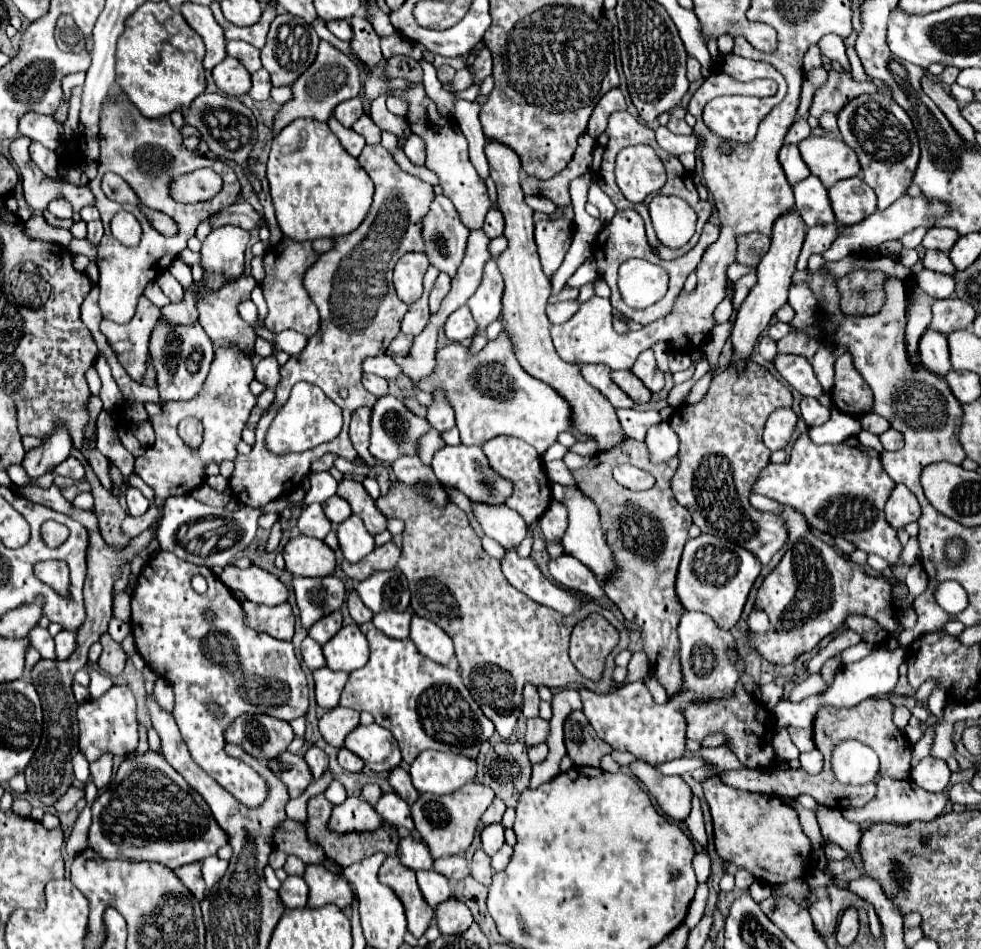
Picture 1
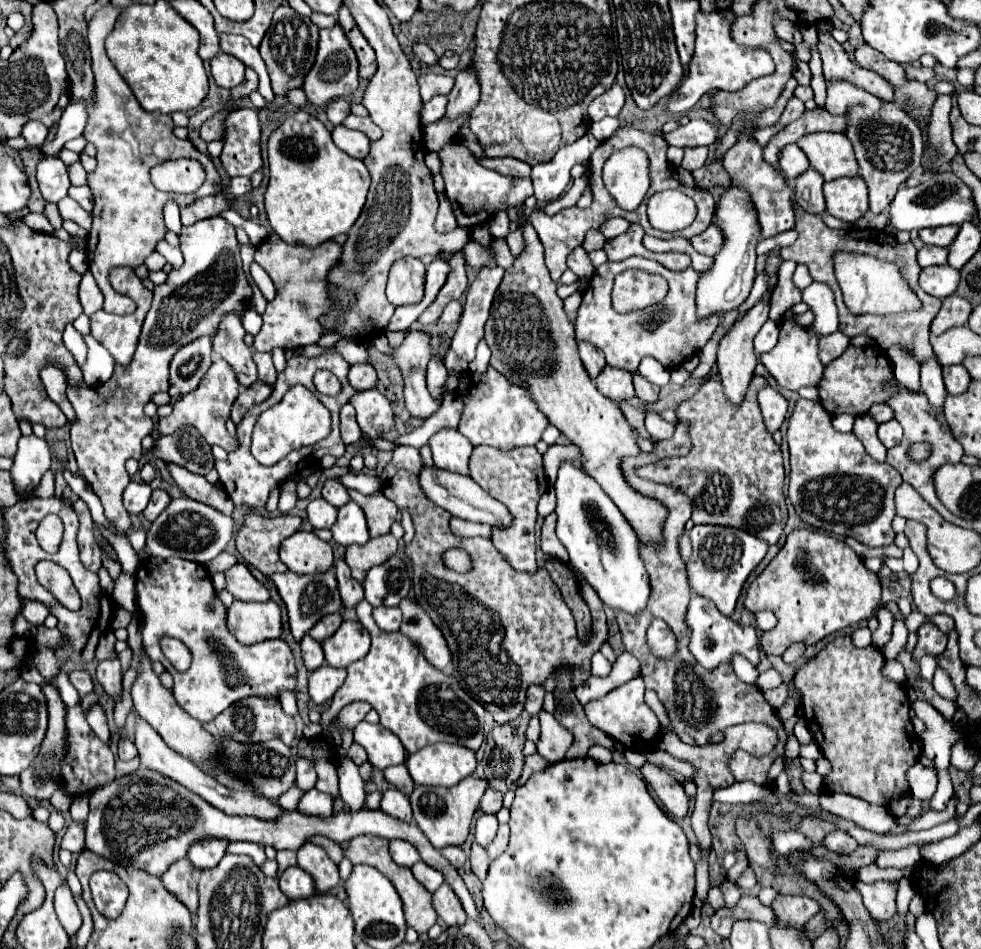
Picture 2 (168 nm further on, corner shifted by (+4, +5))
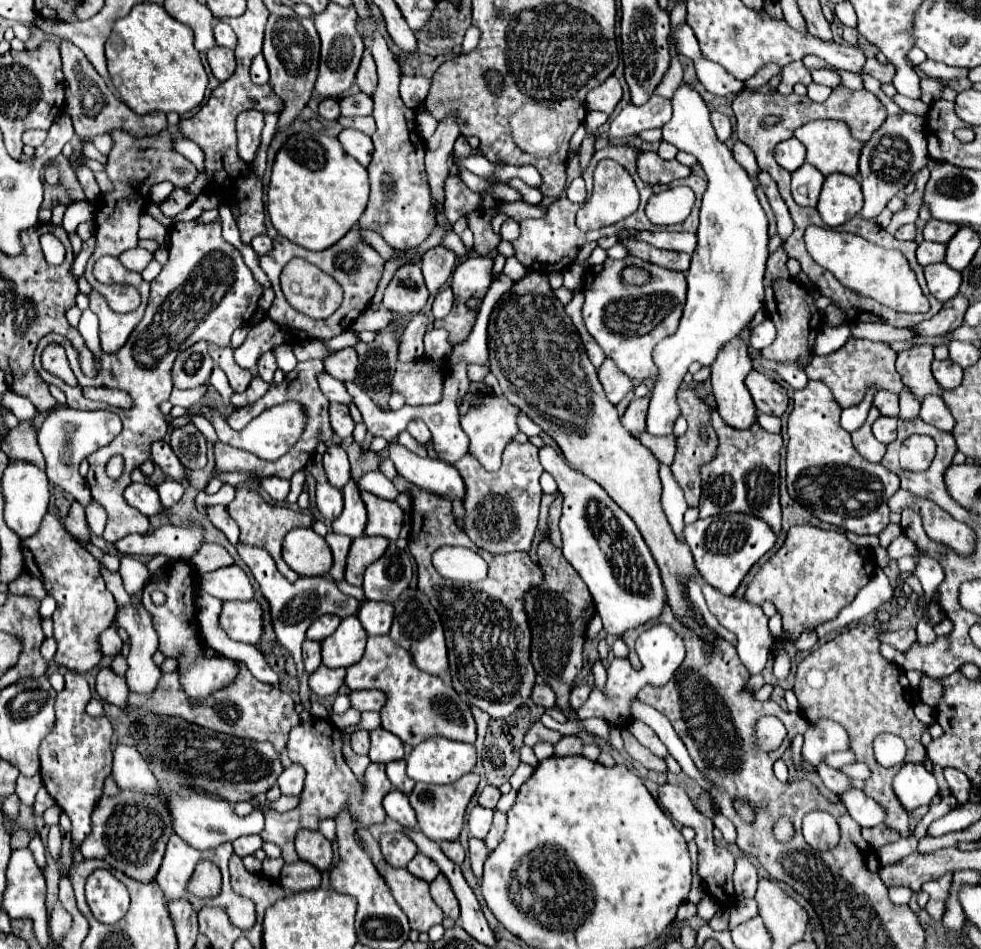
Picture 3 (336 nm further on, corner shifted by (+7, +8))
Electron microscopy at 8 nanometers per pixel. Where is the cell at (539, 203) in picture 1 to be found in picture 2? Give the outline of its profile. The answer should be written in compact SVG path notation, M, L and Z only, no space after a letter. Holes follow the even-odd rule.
M455 138L449 140L437 154L441 160L441 176L445 180L445 194L451 202L453 214L461 228L475 228L487 222L495 212L507 212L509 208L523 204L525 198L533 196L531 178L511 178L499 172L489 172L477 162L473 152Z

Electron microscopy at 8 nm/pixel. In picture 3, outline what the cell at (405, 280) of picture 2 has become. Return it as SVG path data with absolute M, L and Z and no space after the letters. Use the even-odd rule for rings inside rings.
M402 265L384 291L382 305L398 317L420 313L430 293L424 285L424 277L418 265Z

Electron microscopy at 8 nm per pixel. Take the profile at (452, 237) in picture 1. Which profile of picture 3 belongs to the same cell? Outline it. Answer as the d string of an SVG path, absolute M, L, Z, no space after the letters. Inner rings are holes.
M416 313L400 337L400 345L398 345L400 361L416 361L416 357L424 355L422 337L426 329L428 329L428 317L424 313Z

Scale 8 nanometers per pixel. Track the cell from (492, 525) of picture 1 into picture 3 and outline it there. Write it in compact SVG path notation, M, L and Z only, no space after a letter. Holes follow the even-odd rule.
M396 441L388 445L388 457L396 471L416 487L444 495L452 501L464 497L464 481L450 463L440 459L422 459Z

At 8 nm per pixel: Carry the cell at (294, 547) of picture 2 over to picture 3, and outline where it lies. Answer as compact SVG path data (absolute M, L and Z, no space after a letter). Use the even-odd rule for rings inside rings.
M292 529L284 537L282 557L288 567L302 577L328 573L332 567L332 553L328 549L328 543L312 529Z

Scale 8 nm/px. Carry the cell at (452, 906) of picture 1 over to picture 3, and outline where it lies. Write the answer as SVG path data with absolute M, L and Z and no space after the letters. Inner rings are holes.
M440 873L432 883L430 883L430 893L432 893L432 899L436 901L436 905L444 911L446 917L452 917L452 919L458 919L460 915L460 907L458 907L458 899L446 879L444 873Z

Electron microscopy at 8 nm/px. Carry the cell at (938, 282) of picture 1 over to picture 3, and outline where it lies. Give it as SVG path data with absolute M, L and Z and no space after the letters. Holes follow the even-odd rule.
M934 263L924 267L924 275L928 281L930 293L942 303L952 299L958 293L962 283L962 275L958 271L952 271L946 263Z

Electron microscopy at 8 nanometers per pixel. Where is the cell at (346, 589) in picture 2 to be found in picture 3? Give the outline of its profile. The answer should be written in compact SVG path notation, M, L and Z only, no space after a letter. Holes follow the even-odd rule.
M328 533L328 535L326 535L326 543L328 543L328 547L332 549L332 555L334 555L334 565L332 565L332 569L330 569L330 575L332 575L332 579L340 581L340 579L344 579L346 555L348 555L352 537L348 537L348 535L338 535L338 533Z

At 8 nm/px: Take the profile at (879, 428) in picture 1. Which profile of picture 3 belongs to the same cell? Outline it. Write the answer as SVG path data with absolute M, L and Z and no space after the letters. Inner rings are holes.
M878 391L874 397L874 405L880 409L882 415L896 417L898 415L898 395L890 391Z

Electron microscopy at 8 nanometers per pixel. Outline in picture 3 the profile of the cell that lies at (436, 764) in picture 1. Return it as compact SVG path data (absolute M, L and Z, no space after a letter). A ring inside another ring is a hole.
M432 737L416 745L406 763L410 779L432 785L448 785L474 769L476 749L470 743Z

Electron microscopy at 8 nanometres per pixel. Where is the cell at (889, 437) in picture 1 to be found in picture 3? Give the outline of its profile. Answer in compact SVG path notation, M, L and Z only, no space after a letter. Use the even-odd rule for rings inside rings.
M878 417L878 421L872 425L874 437L886 445L892 443L896 439L896 425L898 425L896 417Z

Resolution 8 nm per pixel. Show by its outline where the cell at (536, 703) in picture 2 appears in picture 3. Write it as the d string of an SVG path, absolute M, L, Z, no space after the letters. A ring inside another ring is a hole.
M546 683L534 685L532 699L534 699L536 705L542 705L542 707L554 707L554 703L556 703L556 695L554 695L554 691Z

